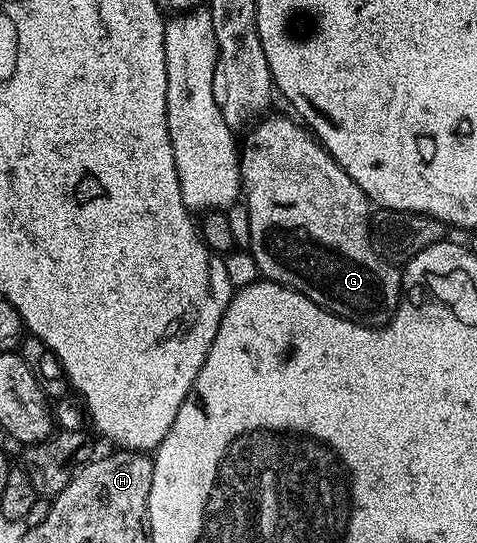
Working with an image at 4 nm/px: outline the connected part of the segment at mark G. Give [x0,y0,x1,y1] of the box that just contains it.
[240,114,402,325]

